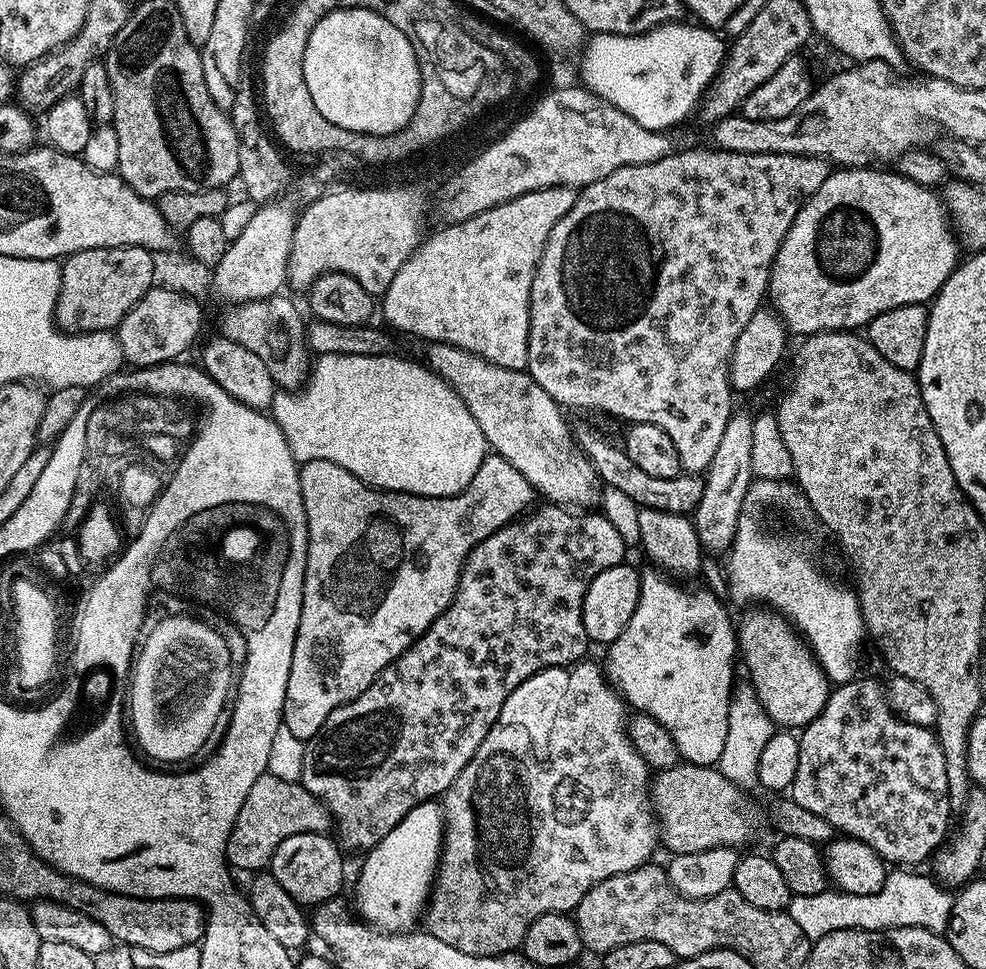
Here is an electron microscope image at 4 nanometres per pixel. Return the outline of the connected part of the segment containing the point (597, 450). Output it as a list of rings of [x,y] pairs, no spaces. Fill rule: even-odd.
[[[575,425],[574,435],[576,445],[584,451],[586,458],[594,466],[594,470],[599,474],[601,481],[607,487],[622,490],[626,497],[632,499],[635,504],[643,508],[670,511],[676,515],[692,514],[699,506],[704,488],[703,479],[699,475],[681,474],[672,478],[651,477],[632,458],[627,456],[619,443],[611,444],[606,437],[599,436],[590,425]]]

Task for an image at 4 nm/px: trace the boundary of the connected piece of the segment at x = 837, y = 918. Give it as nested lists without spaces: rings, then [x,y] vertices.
[[[906,868],[889,871],[878,894],[856,895],[829,888],[822,894],[793,896],[786,910],[810,942],[820,940],[834,930],[844,929],[880,932],[882,929],[914,926],[945,933],[952,917],[953,895],[931,875],[928,877],[916,872],[919,871]]]

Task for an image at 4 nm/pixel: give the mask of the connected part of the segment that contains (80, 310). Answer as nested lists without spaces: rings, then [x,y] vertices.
[[[91,248],[74,252],[63,261],[60,293],[56,303],[56,323],[65,332],[107,332],[115,329],[124,315],[153,287],[153,253],[144,248]]]

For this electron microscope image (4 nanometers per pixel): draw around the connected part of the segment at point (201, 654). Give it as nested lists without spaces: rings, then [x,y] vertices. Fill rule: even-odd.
[[[183,615],[168,616],[165,620],[158,621],[153,626],[152,633],[143,637],[134,660],[134,671],[130,676],[131,731],[132,728],[136,731],[136,740],[141,748],[139,751],[149,761],[161,760],[164,763],[161,765],[164,766],[179,765],[176,764],[179,760],[188,760],[199,753],[206,738],[210,738],[214,730],[214,722],[218,722],[218,718],[225,715],[226,705],[230,700],[228,687],[231,684],[233,687],[234,684],[234,657],[227,640],[213,625],[195,615]]]

